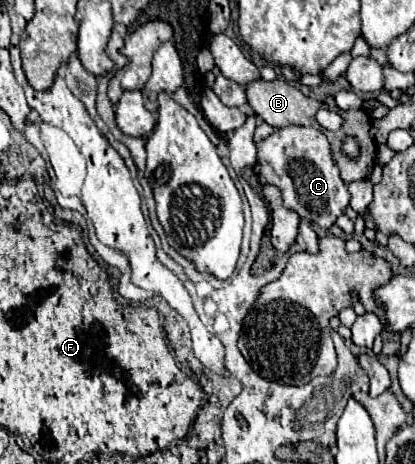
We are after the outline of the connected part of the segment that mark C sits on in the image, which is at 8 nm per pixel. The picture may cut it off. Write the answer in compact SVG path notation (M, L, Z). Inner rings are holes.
M303 126L277 128L257 146L257 164L261 184L277 186L281 190L285 208L295 210L301 220L317 224L321 230L329 230L335 220L345 214L345 208L351 202L351 194L345 182L339 178L329 142L321 130Z

